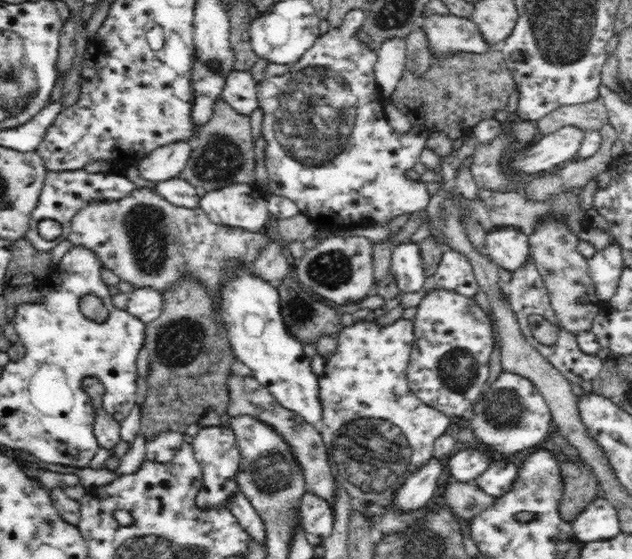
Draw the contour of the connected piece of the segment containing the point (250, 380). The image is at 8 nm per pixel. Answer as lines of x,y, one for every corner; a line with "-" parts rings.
232,373
229,376
228,391
228,407
226,412
233,415
249,414
255,416
268,423
274,431
278,431
286,443
292,447
293,454
297,457
297,462
301,463
301,468
305,471
305,485
307,491
313,492
325,498
329,504
334,502
336,498
337,484
334,475
331,473
331,465
329,464
328,448
325,447
324,439
319,429
309,424
308,421
299,414
283,407
273,394
261,385
253,376
235,377

